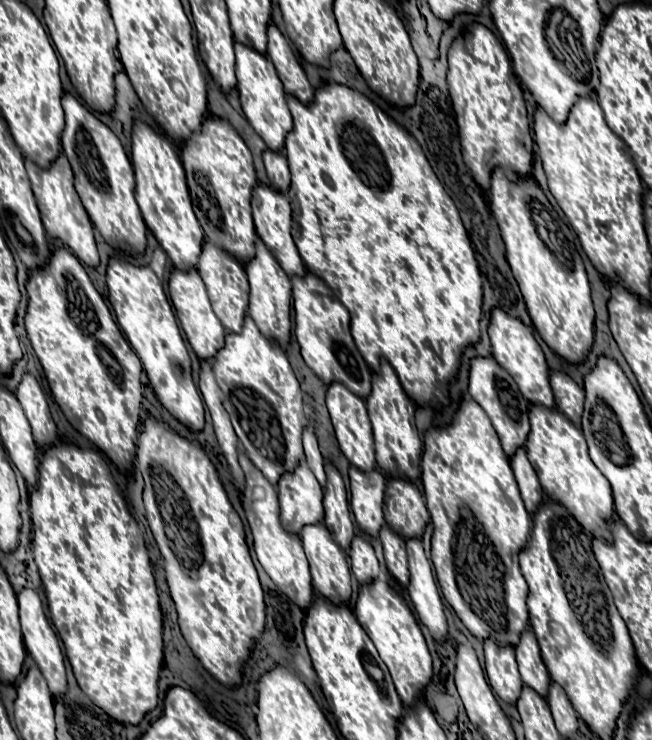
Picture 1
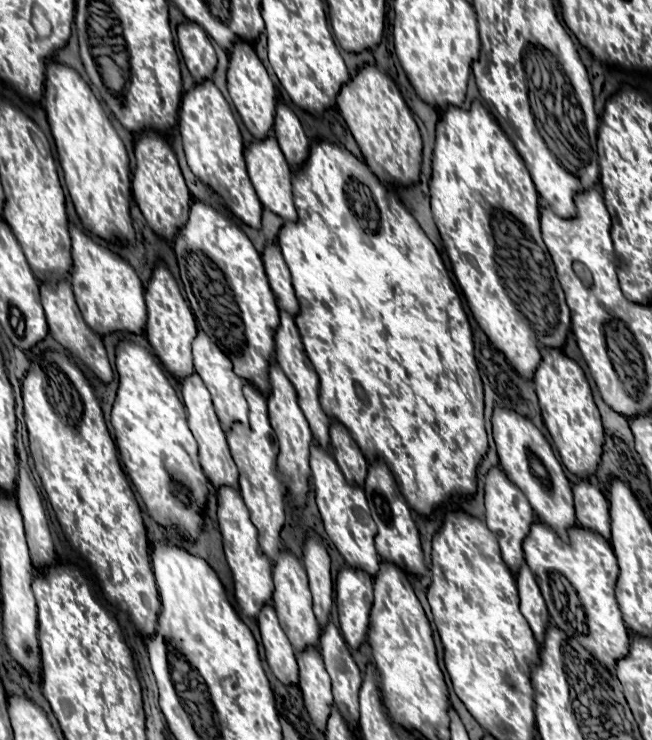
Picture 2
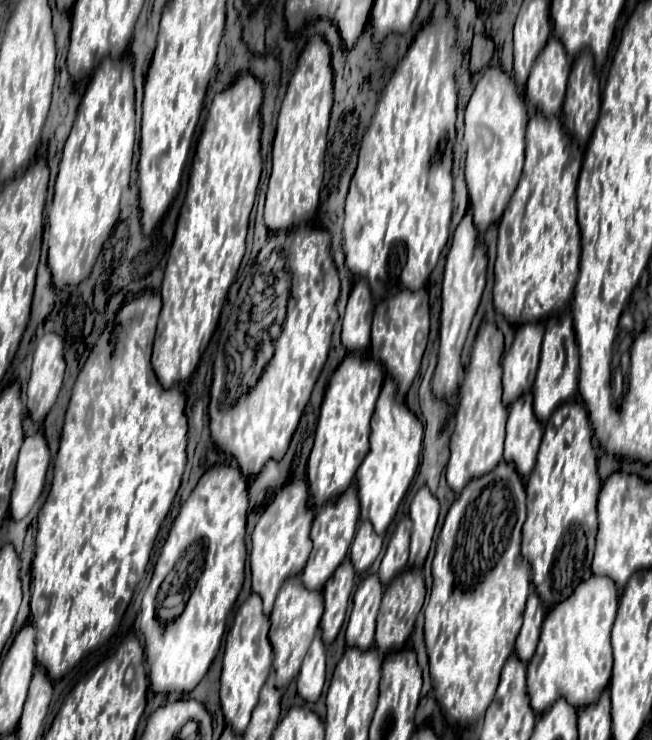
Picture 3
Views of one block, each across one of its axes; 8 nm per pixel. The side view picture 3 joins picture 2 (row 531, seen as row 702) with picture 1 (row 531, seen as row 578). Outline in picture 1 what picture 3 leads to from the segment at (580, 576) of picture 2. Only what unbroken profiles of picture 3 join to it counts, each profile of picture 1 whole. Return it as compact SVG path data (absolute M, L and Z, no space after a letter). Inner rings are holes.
M544 406L530 408L530 426L532 430L524 448L548 498L558 500L558 504L566 504L574 520L578 520L578 524L582 524L582 528L586 528L594 538L602 536L602 540L610 540L606 520L614 518L612 488L602 472L598 472L598 468L592 464L582 430L578 430L558 410L548 410Z

